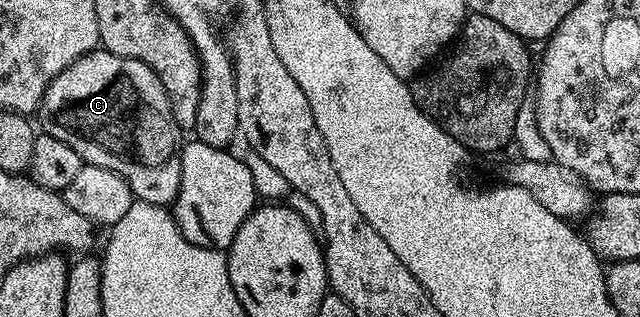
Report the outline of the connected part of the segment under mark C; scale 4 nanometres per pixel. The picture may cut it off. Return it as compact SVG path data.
M105 50L90 52L52 78L44 90L36 116L42 119L41 131L72 146L72 150L80 154L83 164L107 168L124 177L135 200L170 206L178 197L180 145L184 132L172 114L170 99L160 78L156 78L156 74L144 62Z

